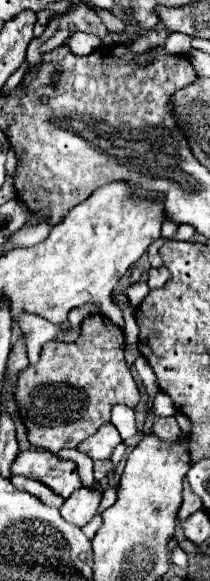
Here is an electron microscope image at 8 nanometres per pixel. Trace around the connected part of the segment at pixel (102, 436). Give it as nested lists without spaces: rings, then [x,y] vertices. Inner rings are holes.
[[[108,422],[106,426],[102,426],[94,434],[83,441],[77,448],[80,452],[85,453],[93,461],[110,460],[112,452],[116,450],[116,446],[122,442],[120,432],[116,430],[116,426],[112,422]]]

